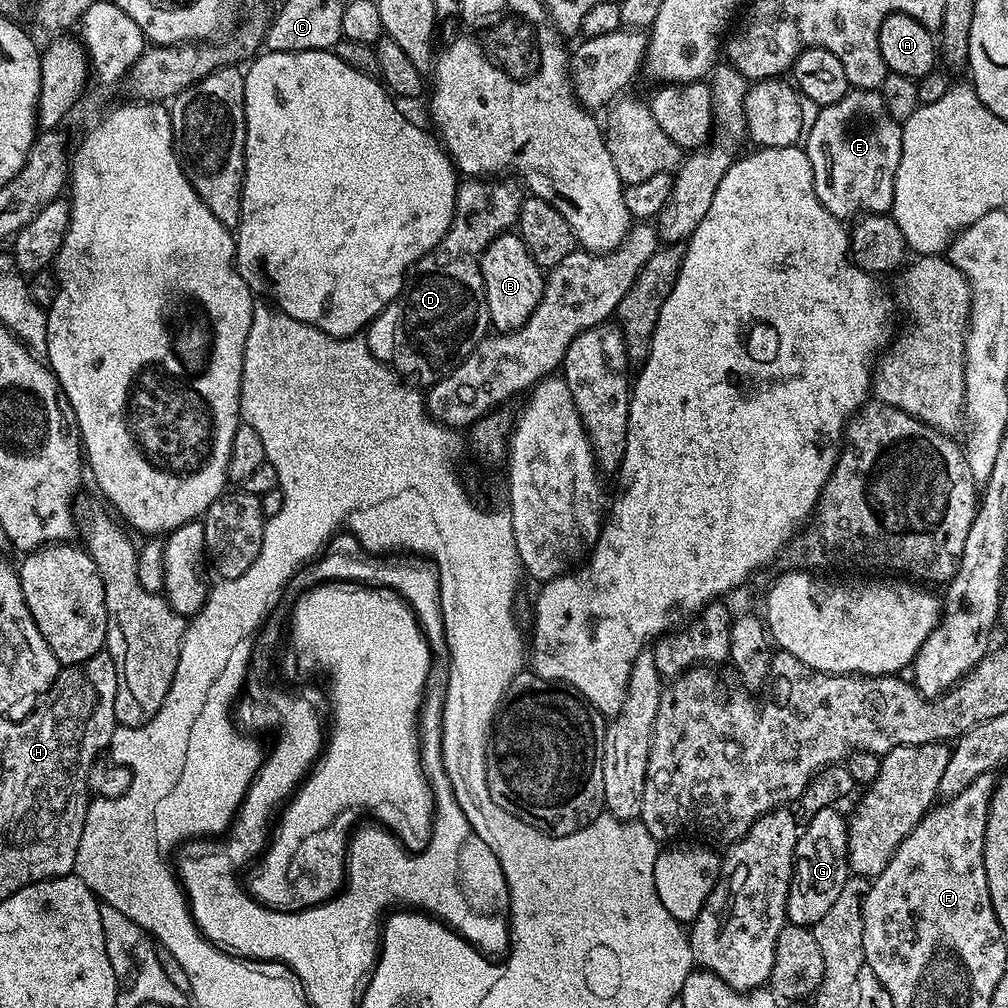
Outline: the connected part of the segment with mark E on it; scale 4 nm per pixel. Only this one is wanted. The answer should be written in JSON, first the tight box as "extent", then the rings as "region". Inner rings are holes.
{"extent":[807,88,902,222],"region":[[[852,88],[838,102],[823,105],[814,122],[807,125],[807,140],[814,190],[830,214],[848,222],[861,214],[884,214],[891,209],[894,178],[902,158],[902,124],[886,110],[880,91]]]}

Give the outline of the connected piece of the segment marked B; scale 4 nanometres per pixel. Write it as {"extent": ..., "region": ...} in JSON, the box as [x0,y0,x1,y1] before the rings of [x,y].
{"extent":[480,231,545,330],"region":[[[515,231],[502,233],[480,259],[480,273],[486,290],[486,306],[491,327],[496,330],[515,330],[530,318],[544,293],[545,273],[534,262],[530,250]]]}

